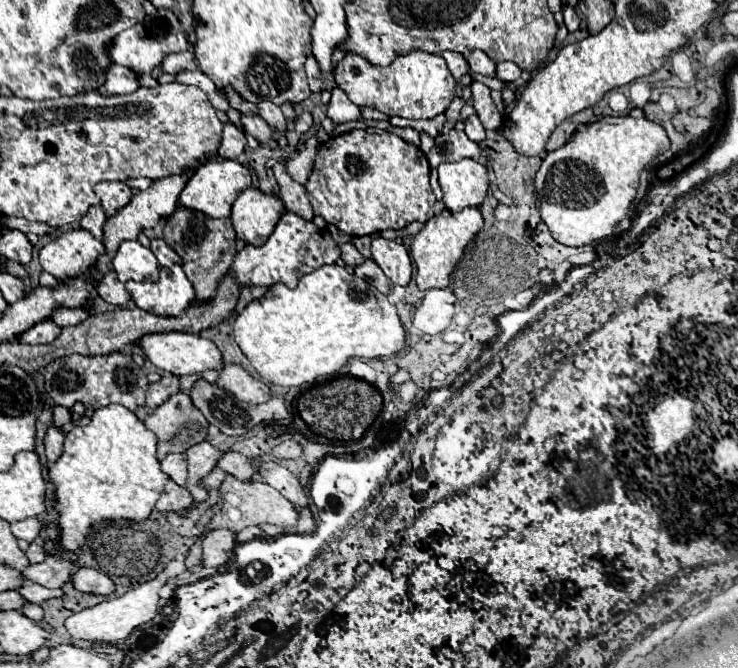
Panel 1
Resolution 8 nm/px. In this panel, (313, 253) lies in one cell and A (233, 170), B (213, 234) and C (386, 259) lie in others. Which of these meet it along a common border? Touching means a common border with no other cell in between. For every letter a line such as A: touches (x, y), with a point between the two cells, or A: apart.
A: apart
B: touches (232, 261)
C: apart

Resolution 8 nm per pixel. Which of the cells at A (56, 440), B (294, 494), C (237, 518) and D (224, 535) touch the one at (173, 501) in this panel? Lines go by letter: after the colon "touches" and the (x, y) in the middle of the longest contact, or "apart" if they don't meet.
A: apart
B: apart
C: apart
D: apart

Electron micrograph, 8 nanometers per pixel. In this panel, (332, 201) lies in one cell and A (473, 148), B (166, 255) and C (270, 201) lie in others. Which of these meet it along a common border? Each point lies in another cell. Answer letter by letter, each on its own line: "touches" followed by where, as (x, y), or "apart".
A: touches (427, 160)
B: apart
C: apart

